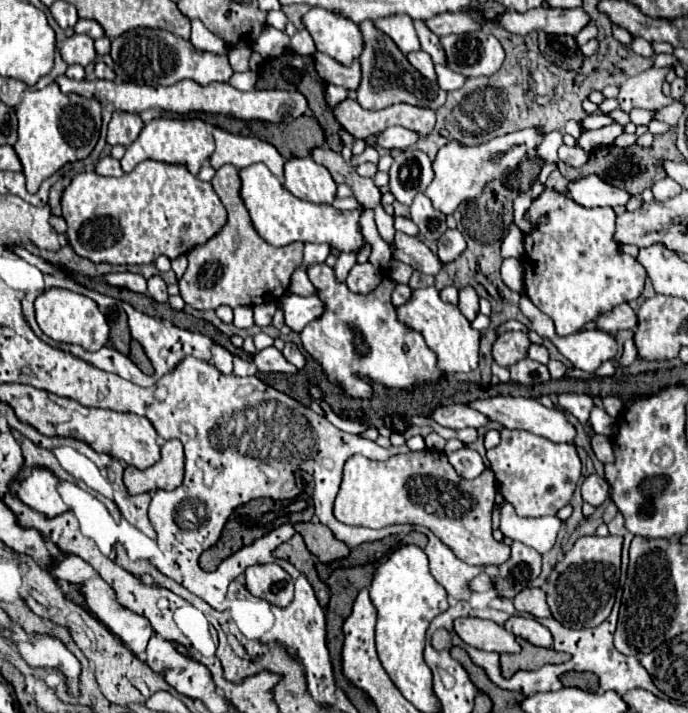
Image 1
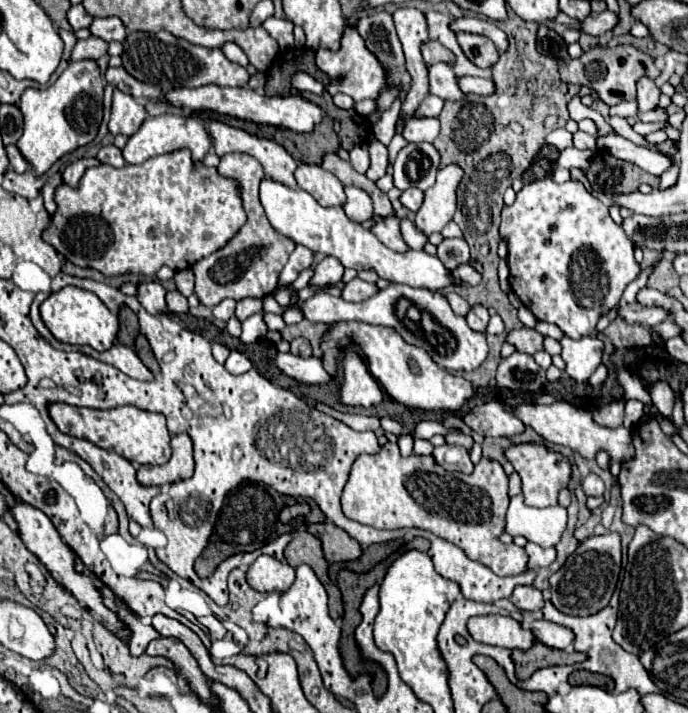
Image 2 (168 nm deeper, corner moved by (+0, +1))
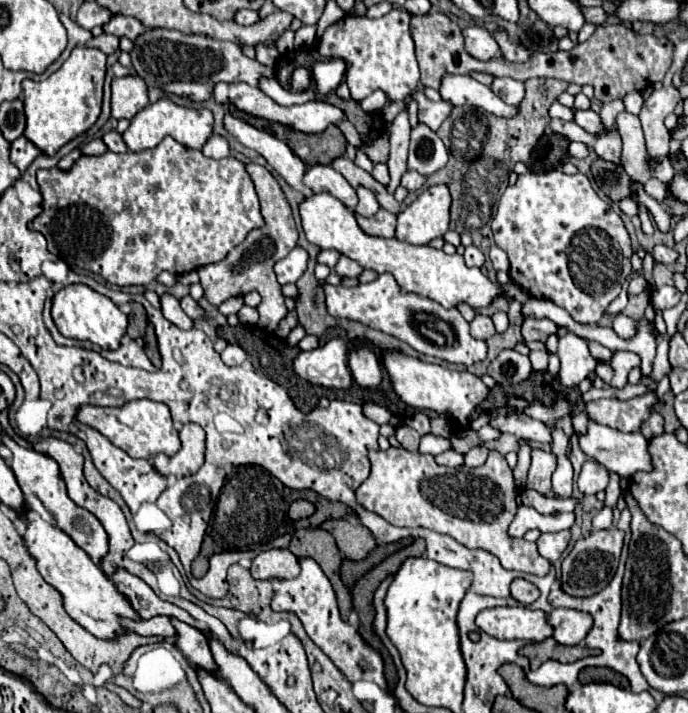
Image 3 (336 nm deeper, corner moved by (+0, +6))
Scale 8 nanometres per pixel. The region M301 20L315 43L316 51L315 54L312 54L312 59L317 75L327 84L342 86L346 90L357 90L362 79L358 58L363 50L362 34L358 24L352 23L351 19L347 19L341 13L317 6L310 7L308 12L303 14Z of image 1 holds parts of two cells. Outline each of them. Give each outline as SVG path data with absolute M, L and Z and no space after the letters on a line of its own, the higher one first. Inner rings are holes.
M314 6L303 14L301 20L315 43L316 51L328 54L344 66L361 56L362 34L358 24L352 23L345 15Z
M319 51L312 54L312 59L315 64L315 71L325 83L342 86L346 90L357 90L361 85L362 71L359 59L355 59L354 63L344 66Z

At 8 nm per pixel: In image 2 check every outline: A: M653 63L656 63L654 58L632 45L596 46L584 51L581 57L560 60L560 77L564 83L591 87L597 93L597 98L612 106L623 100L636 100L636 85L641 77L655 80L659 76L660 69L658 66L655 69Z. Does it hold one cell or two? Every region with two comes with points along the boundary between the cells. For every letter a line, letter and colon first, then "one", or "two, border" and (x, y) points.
A: one

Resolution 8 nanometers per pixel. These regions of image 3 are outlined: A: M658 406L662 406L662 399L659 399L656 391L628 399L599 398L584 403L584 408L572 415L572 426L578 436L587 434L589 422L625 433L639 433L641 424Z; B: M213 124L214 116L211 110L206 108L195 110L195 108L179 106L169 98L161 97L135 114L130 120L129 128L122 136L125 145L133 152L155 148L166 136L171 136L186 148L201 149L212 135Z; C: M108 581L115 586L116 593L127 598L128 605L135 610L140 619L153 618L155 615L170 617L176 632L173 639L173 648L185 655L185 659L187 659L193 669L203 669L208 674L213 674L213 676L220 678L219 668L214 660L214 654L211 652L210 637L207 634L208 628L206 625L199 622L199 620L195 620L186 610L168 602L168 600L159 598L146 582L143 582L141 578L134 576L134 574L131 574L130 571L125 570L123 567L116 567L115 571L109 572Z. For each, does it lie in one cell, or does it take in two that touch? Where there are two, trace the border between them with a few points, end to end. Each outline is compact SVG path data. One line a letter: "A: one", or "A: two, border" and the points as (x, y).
A: one
B: one
C: two, border (170, 617), (177, 617), (206, 632)

